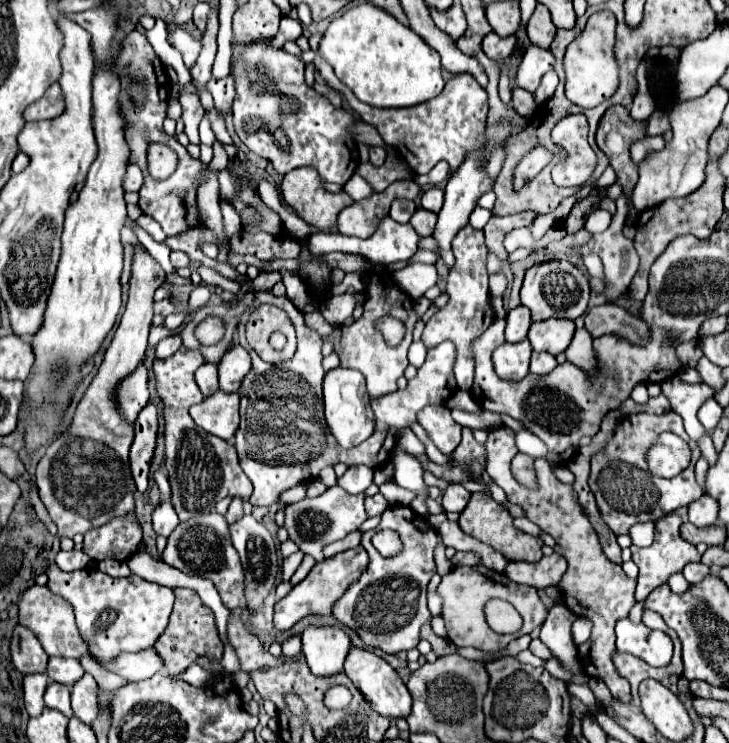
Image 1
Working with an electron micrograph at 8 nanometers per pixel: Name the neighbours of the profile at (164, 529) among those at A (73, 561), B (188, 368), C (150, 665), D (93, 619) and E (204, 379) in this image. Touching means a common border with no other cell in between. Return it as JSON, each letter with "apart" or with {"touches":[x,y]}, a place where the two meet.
{"A":"apart","B":{"touches":[174,511]},"C":"apart","D":"apart","E":"apart"}

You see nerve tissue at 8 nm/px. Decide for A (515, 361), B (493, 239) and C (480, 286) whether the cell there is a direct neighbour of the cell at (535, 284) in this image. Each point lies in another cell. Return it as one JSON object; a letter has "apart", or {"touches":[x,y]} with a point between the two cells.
{"A":"apart","B":"apart","C":"apart"}

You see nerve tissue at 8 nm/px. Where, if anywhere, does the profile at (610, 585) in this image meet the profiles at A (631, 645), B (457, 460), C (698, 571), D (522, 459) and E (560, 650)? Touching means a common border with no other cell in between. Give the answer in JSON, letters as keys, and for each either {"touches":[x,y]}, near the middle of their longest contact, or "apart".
{"A":{"touches":[615,631]},"B":{"touches":[485,456]},"C":"apart","D":{"touches":[518,481]},"E":{"touches":[570,609]}}

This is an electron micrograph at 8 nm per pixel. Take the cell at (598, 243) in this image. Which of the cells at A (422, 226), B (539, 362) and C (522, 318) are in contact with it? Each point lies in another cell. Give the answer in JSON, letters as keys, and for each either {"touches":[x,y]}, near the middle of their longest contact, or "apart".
{"A":"apart","B":"apart","C":"apart"}

